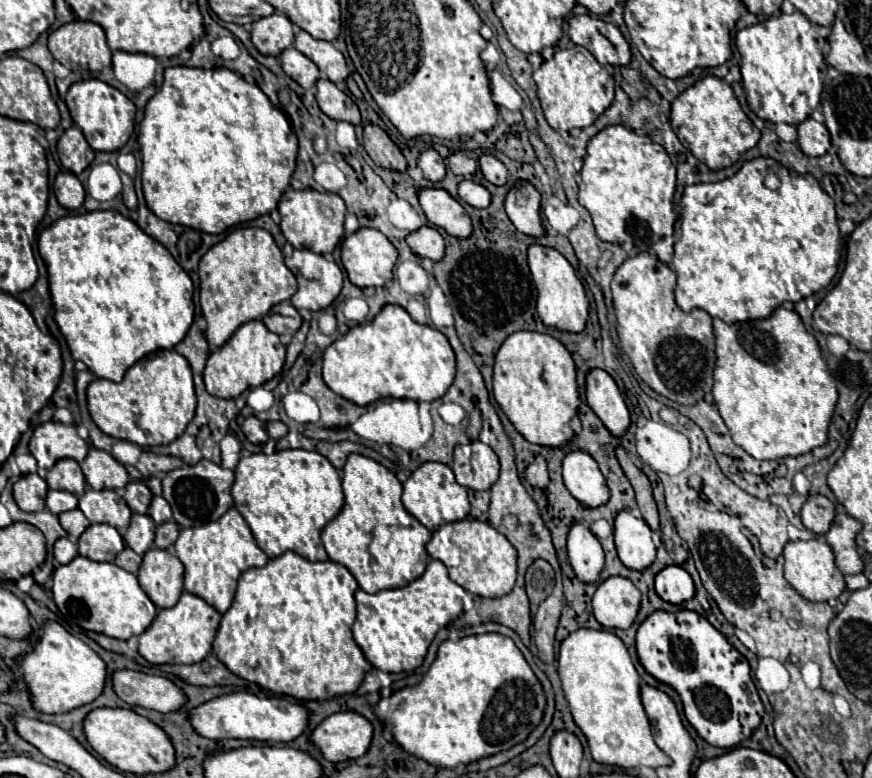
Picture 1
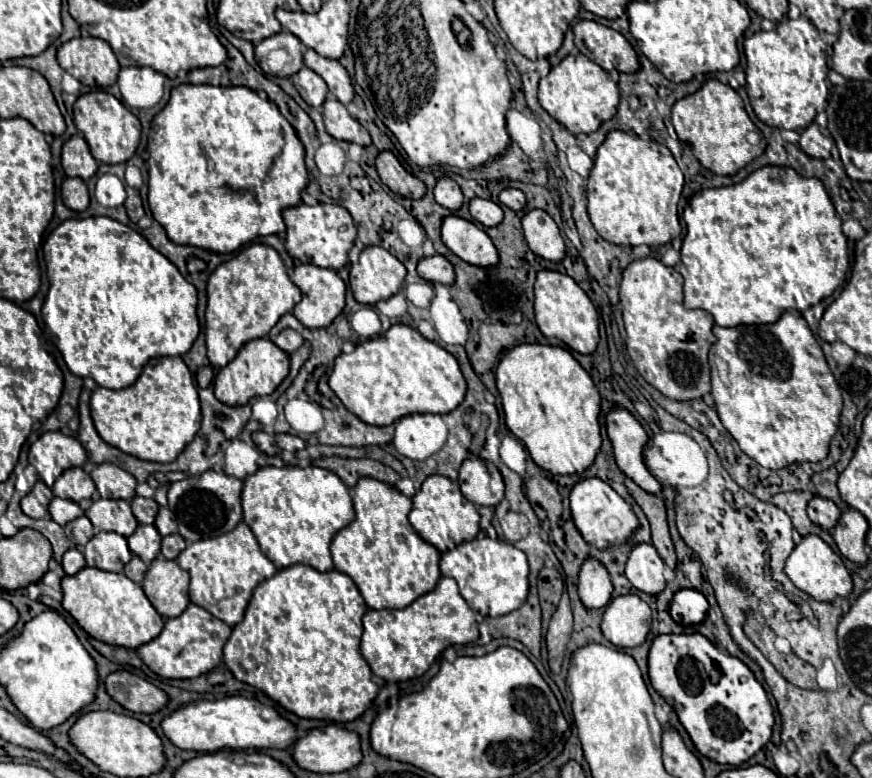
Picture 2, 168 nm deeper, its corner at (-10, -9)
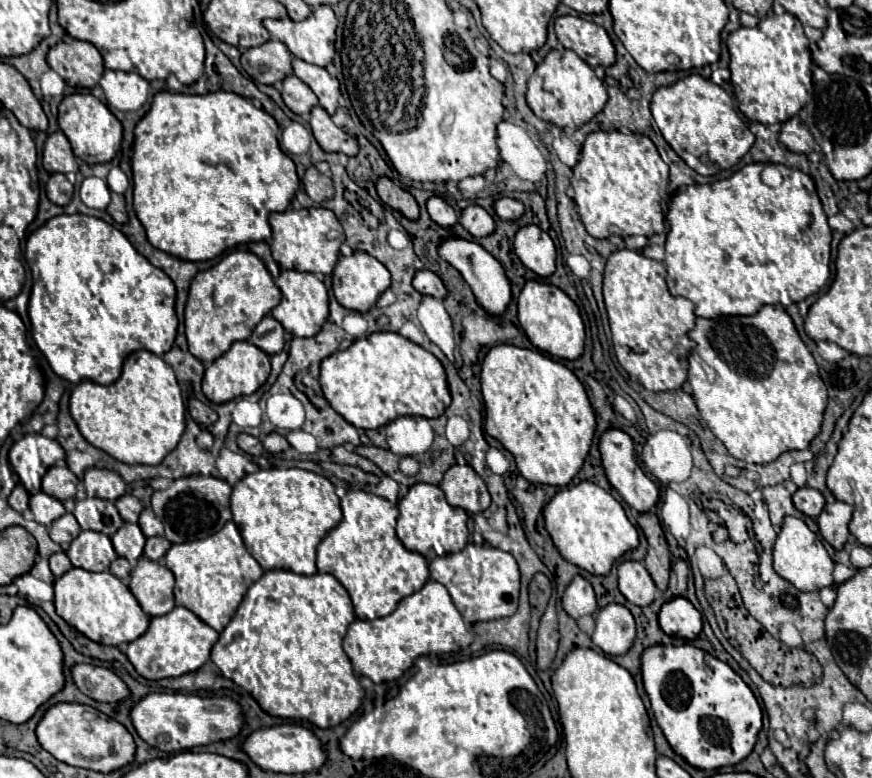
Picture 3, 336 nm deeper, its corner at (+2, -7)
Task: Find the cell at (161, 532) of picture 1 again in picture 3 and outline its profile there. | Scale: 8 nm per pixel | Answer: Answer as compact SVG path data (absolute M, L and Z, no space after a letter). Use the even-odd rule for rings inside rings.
M155 536L155 538L147 538L143 552L145 552L145 556L147 556L149 560L161 562L163 556L165 556L165 552L167 552L169 548L171 548L171 542L167 542L167 538Z

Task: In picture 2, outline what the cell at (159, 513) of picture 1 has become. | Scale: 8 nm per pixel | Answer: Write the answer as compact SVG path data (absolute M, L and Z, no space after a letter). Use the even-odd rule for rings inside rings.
M159 508L159 514L155 518L155 528L159 530L161 536L169 536L177 532L177 524L173 518L173 512L169 508Z

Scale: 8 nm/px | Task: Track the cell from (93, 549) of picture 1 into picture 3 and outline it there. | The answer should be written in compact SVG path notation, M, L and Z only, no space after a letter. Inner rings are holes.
M83 530L73 540L67 556L75 568L83 568L89 572L105 572L117 558L111 540L105 534L95 534L93 530Z

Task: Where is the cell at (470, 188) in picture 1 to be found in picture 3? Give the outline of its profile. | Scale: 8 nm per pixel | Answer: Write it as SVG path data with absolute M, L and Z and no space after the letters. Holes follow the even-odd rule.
M469 206L463 210L459 216L459 224L473 236L473 238L483 238L487 234L493 234L495 222L493 218L479 206Z

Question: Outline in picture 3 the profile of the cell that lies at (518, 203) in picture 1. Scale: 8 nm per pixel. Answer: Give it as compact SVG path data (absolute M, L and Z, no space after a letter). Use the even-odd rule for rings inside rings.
M523 226L515 236L515 254L525 268L535 272L541 278L547 278L555 272L555 244L547 232L537 226Z

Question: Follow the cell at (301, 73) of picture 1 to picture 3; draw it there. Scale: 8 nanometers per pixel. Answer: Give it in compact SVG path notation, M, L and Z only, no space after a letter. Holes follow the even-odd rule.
M289 76L283 80L281 96L283 96L283 102L287 104L287 108L299 116L309 114L311 108L317 104L313 90L305 82L301 82L297 76Z

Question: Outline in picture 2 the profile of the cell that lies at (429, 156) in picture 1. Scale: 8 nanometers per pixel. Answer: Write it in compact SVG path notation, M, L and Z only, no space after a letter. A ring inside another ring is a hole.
M447 176L437 180L433 194L435 194L435 200L449 210L459 210L463 204L463 194L461 194L459 184Z

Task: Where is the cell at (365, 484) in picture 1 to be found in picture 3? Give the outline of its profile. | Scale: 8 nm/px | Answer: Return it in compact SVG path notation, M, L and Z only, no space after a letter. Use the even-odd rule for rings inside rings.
M349 490L341 498L343 520L317 546L317 570L335 576L349 592L355 616L375 620L389 616L401 598L417 592L429 580L427 560L407 550L395 534L399 510L389 500L365 490Z

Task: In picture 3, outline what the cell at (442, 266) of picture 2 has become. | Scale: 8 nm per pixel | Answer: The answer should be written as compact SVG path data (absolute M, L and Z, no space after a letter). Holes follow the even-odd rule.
M419 270L413 278L413 286L423 296L427 296L427 294L431 294L433 298L445 298L447 296L447 290L445 290L441 278L429 270Z

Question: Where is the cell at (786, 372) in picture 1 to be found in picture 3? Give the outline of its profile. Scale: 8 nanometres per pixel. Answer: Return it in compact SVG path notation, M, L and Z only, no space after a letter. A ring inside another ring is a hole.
M775 304L775 306L763 306L757 314L753 316L721 316L721 318L697 318L695 328L687 334L697 346L691 350L689 356L689 384L693 388L693 400L699 408L699 414L703 418L703 422L709 426L709 430L725 444L727 452L731 456L735 456L737 460L743 462L755 462L755 464L765 464L765 462L773 462L779 454L787 452L787 450L805 450L809 448L809 442L819 434L821 430L821 422L823 422L823 412L827 406L827 388L819 376L819 368L815 364L815 358L811 356L809 348L805 346L805 342L799 338L795 324L791 320L791 316L785 312L783 306Z

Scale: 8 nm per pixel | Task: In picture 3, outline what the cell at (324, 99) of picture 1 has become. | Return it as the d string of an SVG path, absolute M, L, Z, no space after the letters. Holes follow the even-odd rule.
M315 106L311 110L309 126L313 130L315 140L319 142L319 146L325 152L343 152L347 156L355 156L359 152L357 140L353 136L349 136L347 132L343 132L341 128L337 128L333 124L331 116L321 106Z

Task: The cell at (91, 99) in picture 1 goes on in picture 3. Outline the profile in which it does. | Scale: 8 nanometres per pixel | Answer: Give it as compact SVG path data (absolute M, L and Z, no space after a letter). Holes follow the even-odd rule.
M71 94L65 96L59 104L59 128L71 142L73 154L87 164L103 164L111 162L115 152L119 150L123 128L121 122L111 114L111 110L97 100L93 94Z

